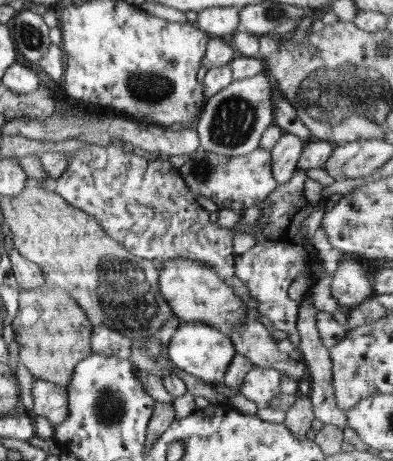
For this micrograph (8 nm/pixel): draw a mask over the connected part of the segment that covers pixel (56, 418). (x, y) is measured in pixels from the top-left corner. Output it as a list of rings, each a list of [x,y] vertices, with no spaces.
[[[33,378],[31,394],[34,398],[33,416],[46,418],[53,428],[60,426],[68,414],[68,393],[65,388],[46,380]]]

